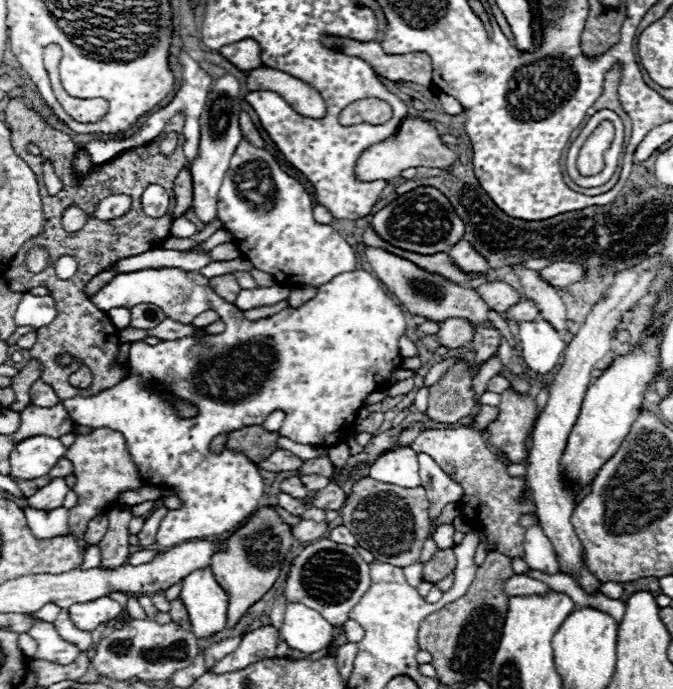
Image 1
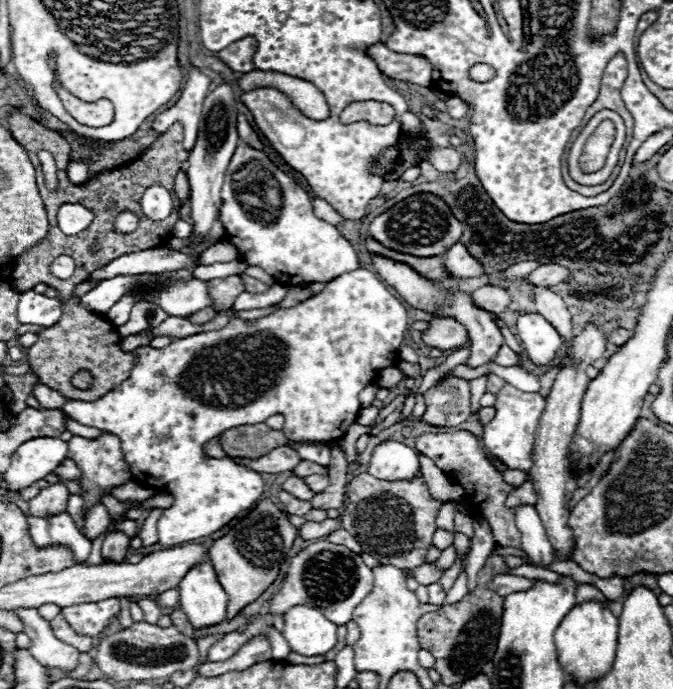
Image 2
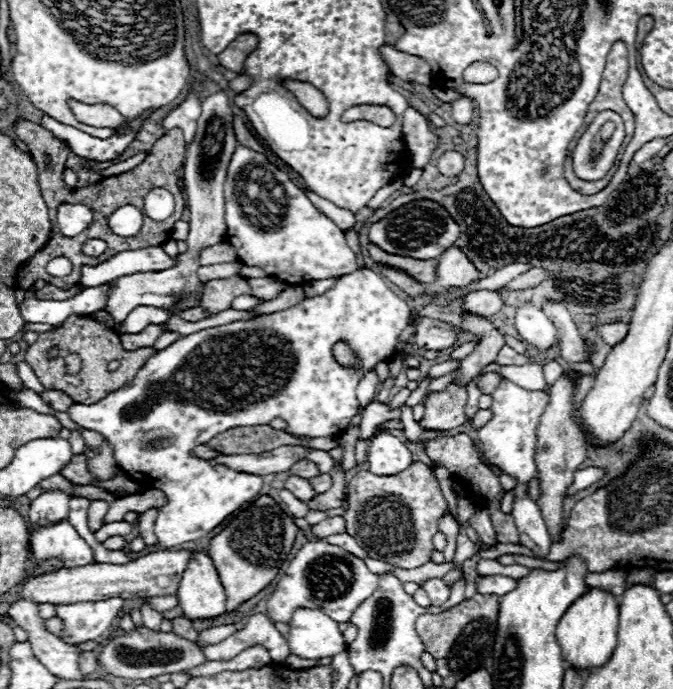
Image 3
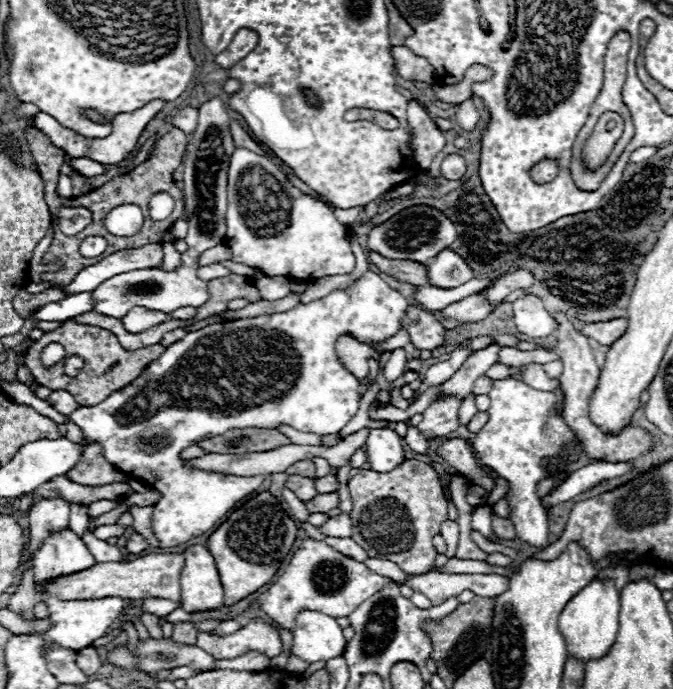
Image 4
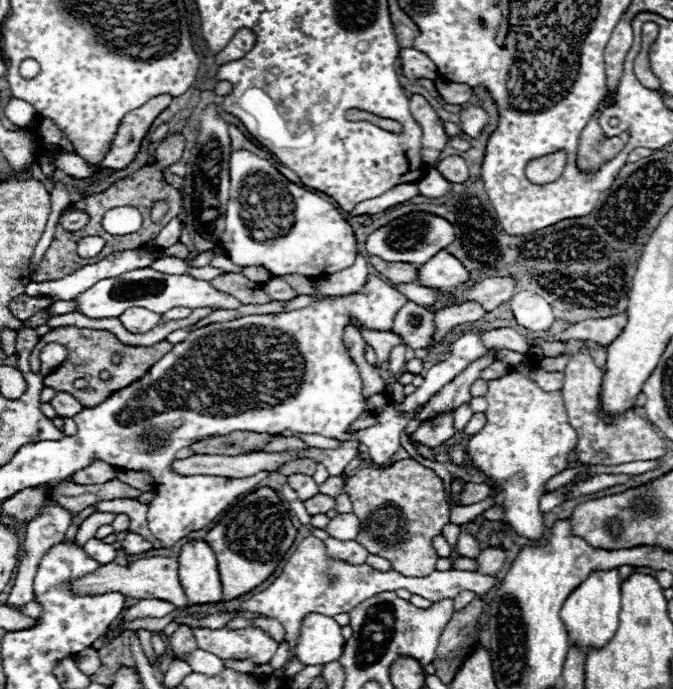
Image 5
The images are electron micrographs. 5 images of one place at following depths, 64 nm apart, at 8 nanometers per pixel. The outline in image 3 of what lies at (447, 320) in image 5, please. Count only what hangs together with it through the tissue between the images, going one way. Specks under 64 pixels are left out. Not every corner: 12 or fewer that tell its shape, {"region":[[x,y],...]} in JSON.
{"region":[[478,290],[464,298],[462,310],[492,316],[504,306],[498,292]]}

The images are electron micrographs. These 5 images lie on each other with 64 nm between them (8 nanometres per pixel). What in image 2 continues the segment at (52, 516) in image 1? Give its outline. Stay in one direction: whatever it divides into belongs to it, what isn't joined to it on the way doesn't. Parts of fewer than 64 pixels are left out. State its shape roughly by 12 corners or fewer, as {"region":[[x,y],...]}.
{"region":[[64,512],[54,518],[28,518],[38,548],[66,546],[85,563],[92,542]]}

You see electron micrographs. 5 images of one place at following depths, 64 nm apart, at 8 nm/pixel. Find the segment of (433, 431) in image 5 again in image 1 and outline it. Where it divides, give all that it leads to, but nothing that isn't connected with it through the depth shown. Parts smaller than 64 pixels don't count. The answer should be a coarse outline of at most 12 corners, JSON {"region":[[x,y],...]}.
{"region":[[458,362],[430,388],[426,414],[454,424],[472,412],[470,364]]}

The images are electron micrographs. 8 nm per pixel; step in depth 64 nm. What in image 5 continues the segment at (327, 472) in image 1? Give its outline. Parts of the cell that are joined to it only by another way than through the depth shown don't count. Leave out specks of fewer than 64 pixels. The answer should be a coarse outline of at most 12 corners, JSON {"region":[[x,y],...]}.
{"region":[[310,458],[288,460],[276,472],[284,476],[316,472],[316,462]]}

